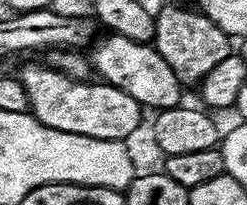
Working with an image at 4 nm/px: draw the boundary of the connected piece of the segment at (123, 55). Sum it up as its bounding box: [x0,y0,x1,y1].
[92,33,183,111]

